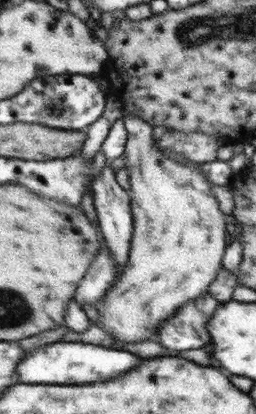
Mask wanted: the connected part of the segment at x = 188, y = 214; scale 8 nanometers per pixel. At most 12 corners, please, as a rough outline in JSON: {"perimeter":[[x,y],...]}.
{"perimeter":[[126,115],[134,216],[95,325],[127,344],[208,292],[229,236],[197,165]]}

